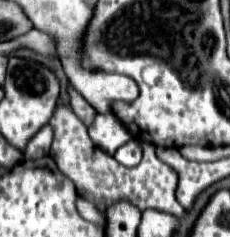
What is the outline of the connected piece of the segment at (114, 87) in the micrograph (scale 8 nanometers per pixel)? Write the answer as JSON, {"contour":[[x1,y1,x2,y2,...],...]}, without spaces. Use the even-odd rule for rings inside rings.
{"contour":[[100,72,100,76,74,76,72,86,98,112,110,112,112,102,132,102,138,96,138,86,122,74]]}

